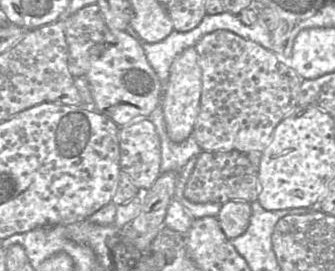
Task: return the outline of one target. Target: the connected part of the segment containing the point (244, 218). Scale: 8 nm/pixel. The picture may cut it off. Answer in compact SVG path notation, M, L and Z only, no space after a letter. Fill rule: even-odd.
M230 200L222 204L217 215L220 227L229 239L236 238L247 230L250 217L250 203L240 200Z

